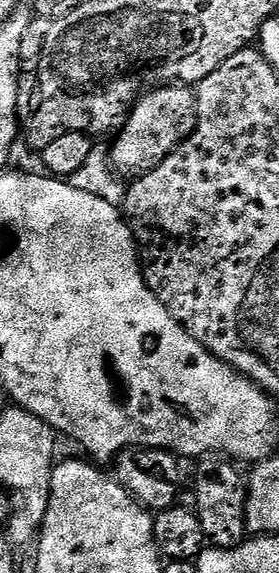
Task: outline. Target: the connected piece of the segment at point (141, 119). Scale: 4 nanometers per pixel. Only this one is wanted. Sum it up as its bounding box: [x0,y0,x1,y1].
[110,83,197,179]

